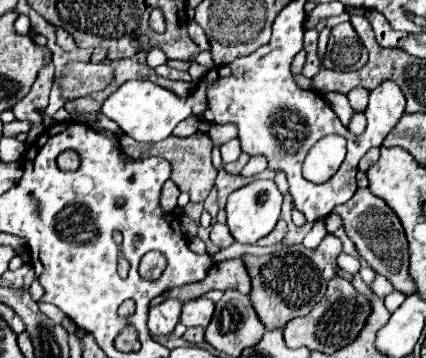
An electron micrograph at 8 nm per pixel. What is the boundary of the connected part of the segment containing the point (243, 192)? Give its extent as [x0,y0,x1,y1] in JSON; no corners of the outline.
[226,180,284,244]

